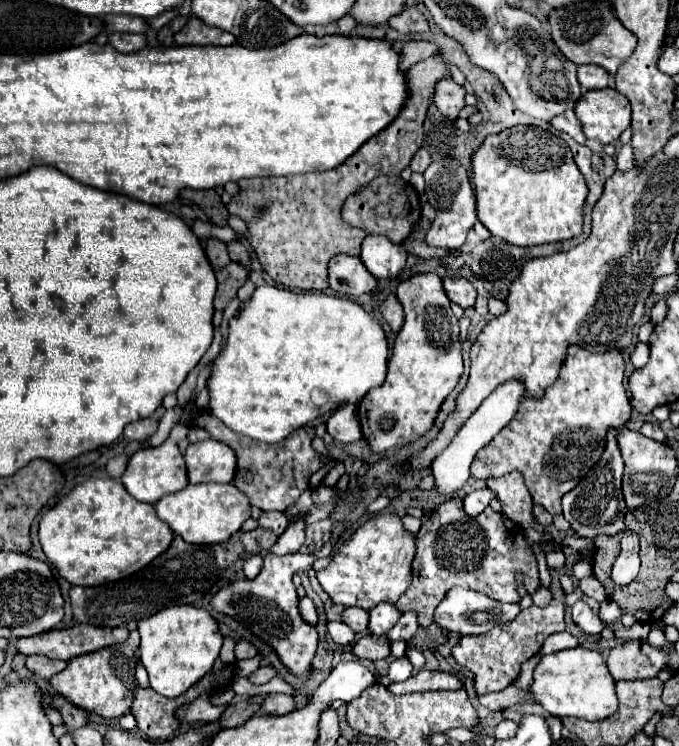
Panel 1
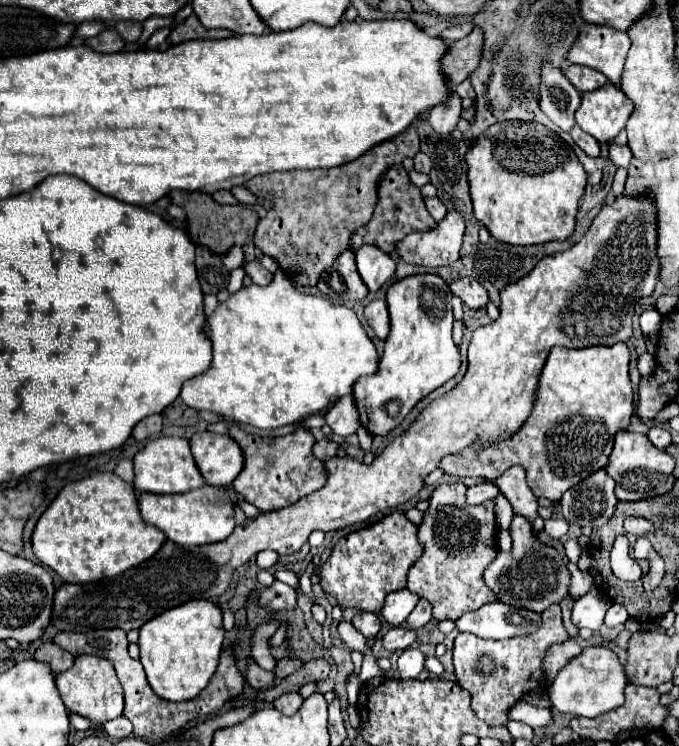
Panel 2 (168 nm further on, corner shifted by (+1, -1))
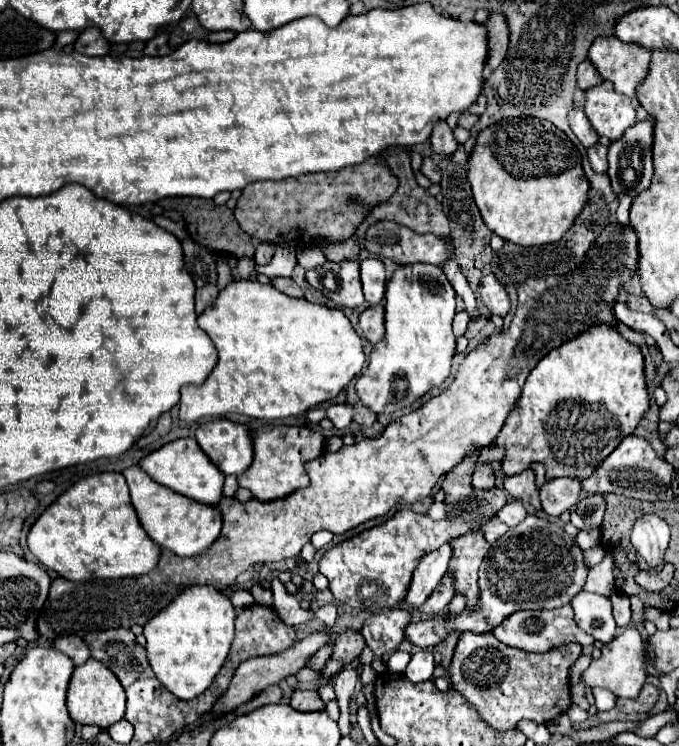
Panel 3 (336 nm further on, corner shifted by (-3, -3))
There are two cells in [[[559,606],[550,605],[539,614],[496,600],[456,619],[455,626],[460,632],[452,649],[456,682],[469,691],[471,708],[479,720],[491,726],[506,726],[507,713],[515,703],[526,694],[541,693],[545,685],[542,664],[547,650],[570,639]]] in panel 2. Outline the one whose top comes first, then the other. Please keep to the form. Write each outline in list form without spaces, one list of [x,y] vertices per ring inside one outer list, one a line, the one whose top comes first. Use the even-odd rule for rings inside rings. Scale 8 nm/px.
[[[498,600],[492,603],[485,603],[485,605],[482,605],[479,609],[467,611],[467,613],[463,613],[463,615],[458,617],[455,621],[456,629],[459,630],[459,632],[472,633],[483,639],[494,640],[534,634],[534,631],[538,631],[540,625],[541,616],[539,613],[524,608],[512,607],[512,605],[502,603]]]
[[[550,605],[540,614],[541,625],[534,634],[508,639],[483,639],[472,633],[460,632],[454,639],[452,663],[456,682],[471,695],[471,708],[479,720],[491,726],[506,726],[509,709],[526,694],[541,693],[545,685],[542,664],[545,654],[554,644],[567,641],[569,633],[563,627],[561,607]]]

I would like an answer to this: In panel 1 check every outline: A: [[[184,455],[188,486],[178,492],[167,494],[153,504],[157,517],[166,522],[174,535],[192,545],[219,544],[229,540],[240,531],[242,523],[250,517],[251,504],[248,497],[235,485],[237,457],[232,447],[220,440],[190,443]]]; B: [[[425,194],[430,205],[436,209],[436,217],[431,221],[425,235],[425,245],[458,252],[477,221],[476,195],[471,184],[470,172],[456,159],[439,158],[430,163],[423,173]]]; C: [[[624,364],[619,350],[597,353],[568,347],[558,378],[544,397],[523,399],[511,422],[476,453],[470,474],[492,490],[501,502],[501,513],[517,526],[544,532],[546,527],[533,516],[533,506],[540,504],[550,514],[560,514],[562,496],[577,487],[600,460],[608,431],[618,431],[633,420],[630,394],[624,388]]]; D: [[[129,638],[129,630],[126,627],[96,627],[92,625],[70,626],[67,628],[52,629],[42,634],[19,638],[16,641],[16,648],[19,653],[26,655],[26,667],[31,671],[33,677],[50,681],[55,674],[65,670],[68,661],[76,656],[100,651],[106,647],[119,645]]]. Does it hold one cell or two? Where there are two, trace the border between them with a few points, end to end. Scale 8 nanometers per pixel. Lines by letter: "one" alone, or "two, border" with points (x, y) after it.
A: two, border (234, 482), (211, 482), (189, 483)
B: one
C: two, border (483, 482), (490, 477), (518, 471), (534, 504)
D: two, border (27, 656), (33, 653), (40, 653), (48, 657), (67, 661)

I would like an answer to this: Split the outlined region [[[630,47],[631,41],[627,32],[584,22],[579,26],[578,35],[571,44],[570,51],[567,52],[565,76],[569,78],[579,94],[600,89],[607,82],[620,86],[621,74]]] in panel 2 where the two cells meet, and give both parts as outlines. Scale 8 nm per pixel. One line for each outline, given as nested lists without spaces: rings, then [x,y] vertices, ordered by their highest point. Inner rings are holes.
[[[584,22],[567,52],[567,65],[591,67],[605,75],[612,85],[620,86],[630,47],[627,32]]]
[[[566,65],[564,72],[579,94],[600,89],[608,82],[607,77],[600,71],[584,65]]]

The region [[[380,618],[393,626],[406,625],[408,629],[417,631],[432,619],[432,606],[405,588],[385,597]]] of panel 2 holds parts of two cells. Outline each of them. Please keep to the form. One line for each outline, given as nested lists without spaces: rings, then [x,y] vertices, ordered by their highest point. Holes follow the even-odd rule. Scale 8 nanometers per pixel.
[[[406,588],[389,593],[380,610],[380,618],[393,626],[402,626],[419,601],[419,597]]]
[[[420,599],[420,601],[415,605],[413,611],[411,611],[407,620],[404,621],[404,625],[412,631],[417,631],[417,629],[423,627],[432,619],[432,606],[426,599]]]

